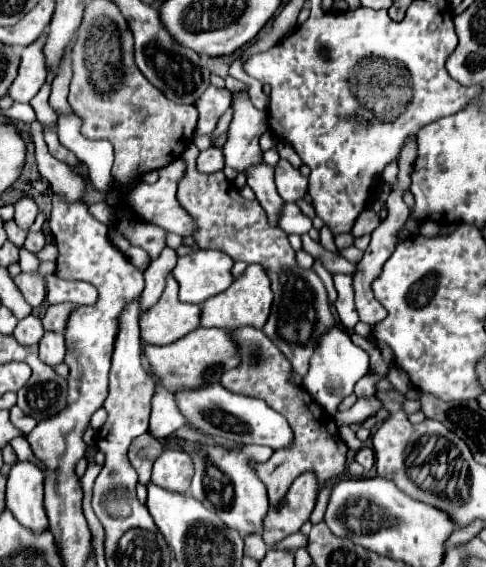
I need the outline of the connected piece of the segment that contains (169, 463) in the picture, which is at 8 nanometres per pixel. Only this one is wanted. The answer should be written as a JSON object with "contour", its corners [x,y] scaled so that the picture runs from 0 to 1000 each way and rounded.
{"contour":[[[340,792],[315,820],[311,848],[331,862],[381,869],[397,845],[397,813],[368,792]]]}

